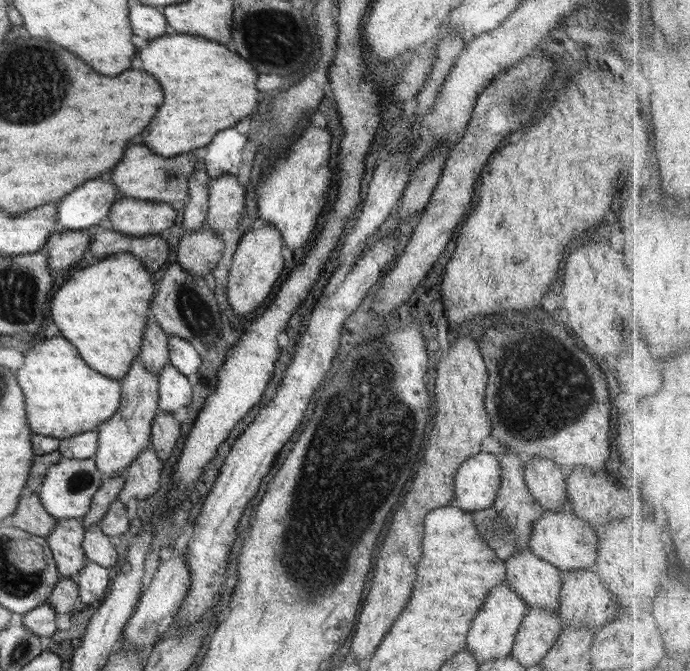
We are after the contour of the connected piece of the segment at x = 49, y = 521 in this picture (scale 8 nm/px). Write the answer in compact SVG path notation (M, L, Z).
M35 492L21 495L14 514L10 516L12 524L26 532L45 537L52 532L56 519L44 510L40 497Z

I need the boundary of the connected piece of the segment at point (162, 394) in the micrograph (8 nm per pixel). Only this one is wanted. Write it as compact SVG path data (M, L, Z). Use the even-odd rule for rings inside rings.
M166 364L158 377L158 408L170 413L178 413L192 401L192 383L172 364Z

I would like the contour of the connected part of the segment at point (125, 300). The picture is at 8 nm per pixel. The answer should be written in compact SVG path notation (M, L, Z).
M113 254L72 274L50 302L50 316L62 336L74 344L90 368L108 378L121 381L140 354L146 310L156 290L151 273L134 254Z

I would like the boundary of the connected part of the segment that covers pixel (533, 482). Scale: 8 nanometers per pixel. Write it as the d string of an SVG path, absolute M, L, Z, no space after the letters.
M534 457L525 464L524 481L534 501L545 511L562 511L567 508L567 473L550 459Z

